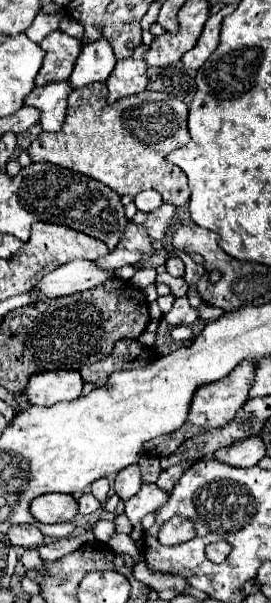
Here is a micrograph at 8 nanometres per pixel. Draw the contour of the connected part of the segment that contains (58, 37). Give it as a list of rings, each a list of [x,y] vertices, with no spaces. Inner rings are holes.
[[[60,30],[48,34],[40,42],[42,50],[46,50],[44,64],[36,76],[36,86],[68,80],[70,72],[74,68],[74,62],[82,50],[82,42],[78,38],[72,38]]]

